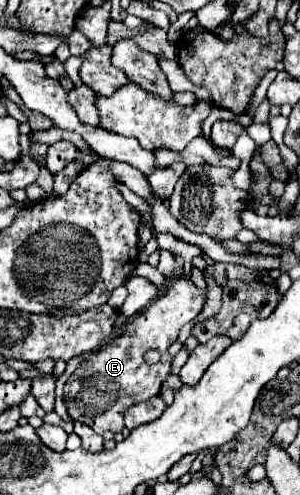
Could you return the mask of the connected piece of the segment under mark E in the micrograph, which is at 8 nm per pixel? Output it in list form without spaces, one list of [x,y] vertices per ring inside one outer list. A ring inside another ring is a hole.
[[[179,277],[177,281],[169,283],[167,291],[157,299],[157,303],[151,303],[145,311],[137,313],[133,317],[133,323],[125,327],[125,333],[121,337],[111,339],[107,347],[95,351],[69,377],[69,381],[65,383],[69,415],[93,427],[93,431],[97,431],[99,435],[119,433],[125,427],[123,419],[129,407],[159,395],[161,385],[169,375],[173,363],[173,357],[169,355],[167,349],[171,343],[177,341],[181,327],[199,315],[203,305],[205,305],[205,295],[191,281]],[[153,349],[161,353],[161,361],[149,365],[145,361],[145,353]],[[73,383],[77,383],[77,391],[75,397],[69,397],[73,391]]]

